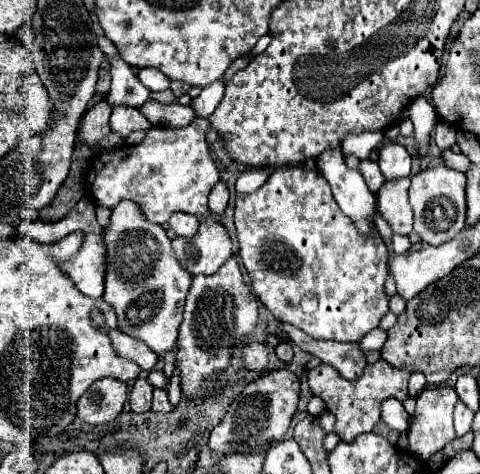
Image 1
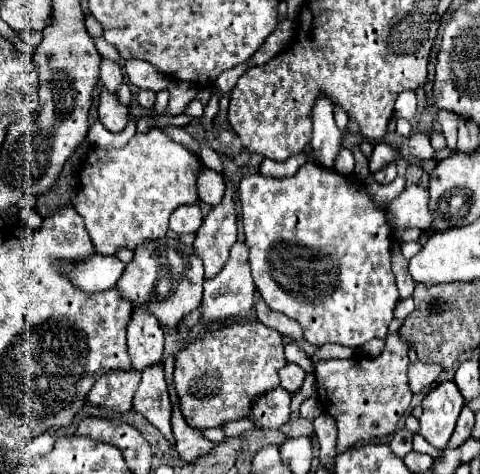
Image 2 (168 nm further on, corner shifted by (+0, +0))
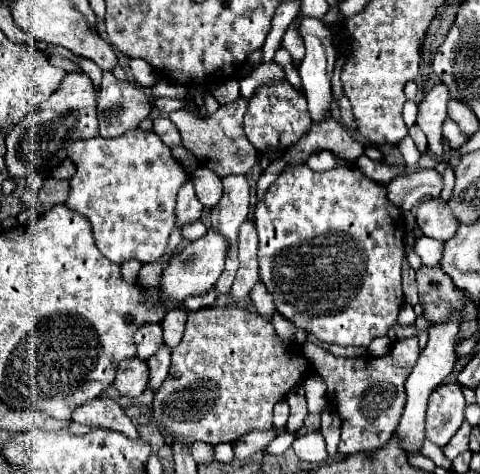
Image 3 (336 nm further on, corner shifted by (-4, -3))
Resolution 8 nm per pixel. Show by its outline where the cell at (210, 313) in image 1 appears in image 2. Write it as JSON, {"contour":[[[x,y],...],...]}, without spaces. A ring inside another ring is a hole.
{"contour":[[[236,242],[230,250],[230,258],[226,266],[222,268],[220,274],[216,274],[210,280],[204,280],[204,296],[202,296],[202,320],[204,324],[218,322],[224,318],[234,318],[234,316],[250,316],[252,306],[254,306],[254,292],[256,286],[250,276],[250,266],[248,266],[248,248],[244,242]]]}

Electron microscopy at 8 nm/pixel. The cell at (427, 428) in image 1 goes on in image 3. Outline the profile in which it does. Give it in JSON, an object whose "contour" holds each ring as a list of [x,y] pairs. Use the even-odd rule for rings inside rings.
{"contour":[[[446,383],[434,389],[428,401],[426,439],[444,447],[464,423],[464,395],[456,383]]]}

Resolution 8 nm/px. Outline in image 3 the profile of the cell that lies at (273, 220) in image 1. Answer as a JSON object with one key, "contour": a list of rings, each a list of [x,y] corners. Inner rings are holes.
{"contour":[[[348,163],[348,165],[340,165],[328,171],[312,171],[306,165],[290,165],[286,167],[278,179],[270,185],[266,197],[262,201],[258,201],[256,209],[254,209],[254,223],[258,229],[258,237],[260,237],[260,249],[258,249],[258,261],[260,261],[260,279],[266,285],[266,289],[272,293],[274,297],[274,305],[276,309],[296,327],[304,329],[306,333],[326,341],[326,343],[340,343],[340,345],[358,345],[358,347],[368,347],[372,343],[372,339],[376,337],[384,337],[390,329],[390,325],[396,321],[402,305],[404,305],[404,295],[402,295],[402,263],[404,263],[404,237],[406,237],[406,227],[402,227],[402,211],[390,203],[390,199],[386,197],[388,191],[384,185],[374,183],[372,179],[368,179],[358,165]]]}

